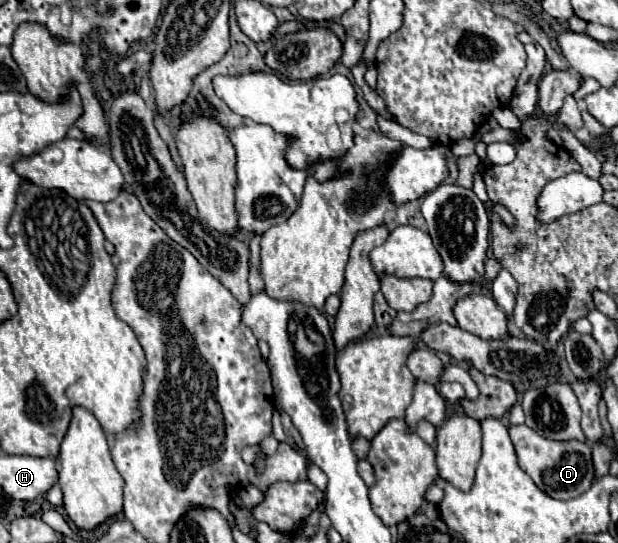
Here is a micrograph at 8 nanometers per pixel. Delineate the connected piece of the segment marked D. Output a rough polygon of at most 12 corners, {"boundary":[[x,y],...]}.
{"boundary":[[509,427],[519,467],[553,499],[595,481],[591,447]]}

